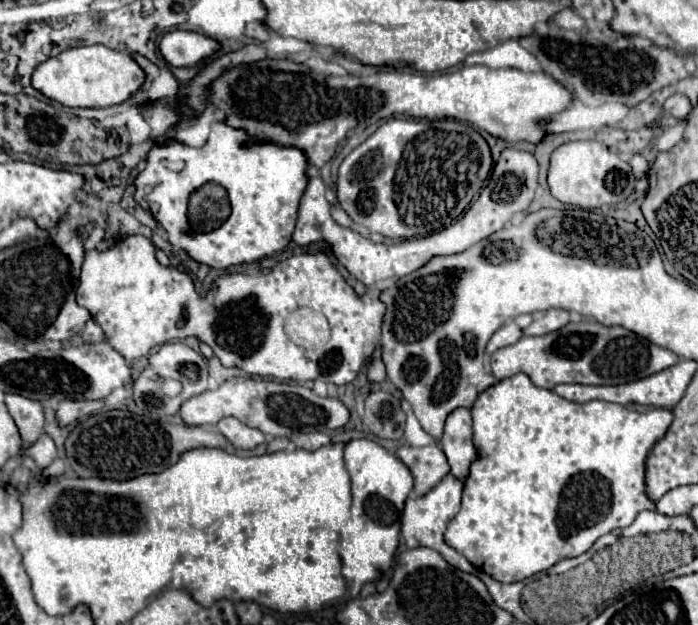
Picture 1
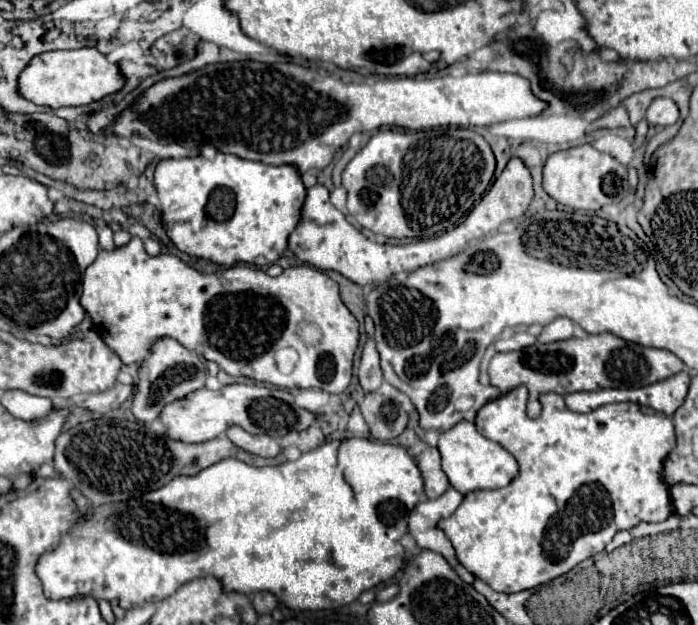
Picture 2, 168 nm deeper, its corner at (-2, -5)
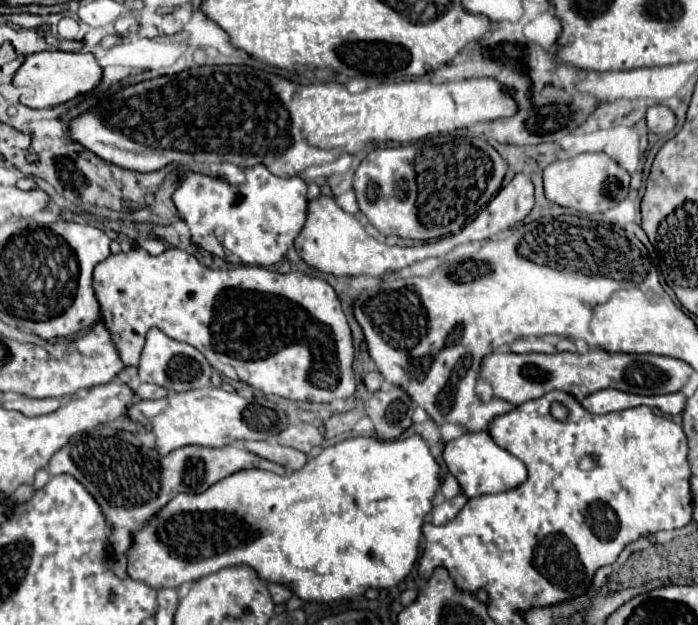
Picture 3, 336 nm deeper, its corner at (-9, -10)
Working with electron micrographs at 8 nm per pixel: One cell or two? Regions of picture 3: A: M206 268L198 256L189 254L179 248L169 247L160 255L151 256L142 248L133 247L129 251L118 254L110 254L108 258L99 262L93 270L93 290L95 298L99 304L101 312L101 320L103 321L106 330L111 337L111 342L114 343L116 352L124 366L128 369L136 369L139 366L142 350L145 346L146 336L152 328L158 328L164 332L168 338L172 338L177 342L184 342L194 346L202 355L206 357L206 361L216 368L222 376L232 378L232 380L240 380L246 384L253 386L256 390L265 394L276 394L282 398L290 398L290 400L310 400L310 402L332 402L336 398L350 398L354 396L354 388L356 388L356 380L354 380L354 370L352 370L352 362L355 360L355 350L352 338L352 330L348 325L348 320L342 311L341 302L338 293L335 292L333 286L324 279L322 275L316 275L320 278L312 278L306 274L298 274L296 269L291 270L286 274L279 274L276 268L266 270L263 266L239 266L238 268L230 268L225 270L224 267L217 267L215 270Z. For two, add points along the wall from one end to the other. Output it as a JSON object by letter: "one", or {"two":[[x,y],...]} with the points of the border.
{"A":"one"}

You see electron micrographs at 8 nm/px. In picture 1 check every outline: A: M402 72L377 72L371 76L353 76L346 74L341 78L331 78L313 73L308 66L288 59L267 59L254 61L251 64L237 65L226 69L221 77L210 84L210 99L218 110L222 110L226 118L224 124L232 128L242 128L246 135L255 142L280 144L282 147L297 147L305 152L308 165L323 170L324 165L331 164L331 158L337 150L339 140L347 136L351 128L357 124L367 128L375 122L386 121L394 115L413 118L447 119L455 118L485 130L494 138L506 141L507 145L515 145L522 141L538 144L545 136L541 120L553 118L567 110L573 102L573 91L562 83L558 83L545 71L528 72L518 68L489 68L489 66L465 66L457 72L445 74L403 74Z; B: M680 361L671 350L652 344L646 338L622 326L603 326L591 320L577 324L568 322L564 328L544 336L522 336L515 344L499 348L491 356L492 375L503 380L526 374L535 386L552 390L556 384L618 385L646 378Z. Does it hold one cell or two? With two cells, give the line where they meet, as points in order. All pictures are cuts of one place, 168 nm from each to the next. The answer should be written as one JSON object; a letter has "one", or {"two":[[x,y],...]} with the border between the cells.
{"A":"one","B":"one"}

